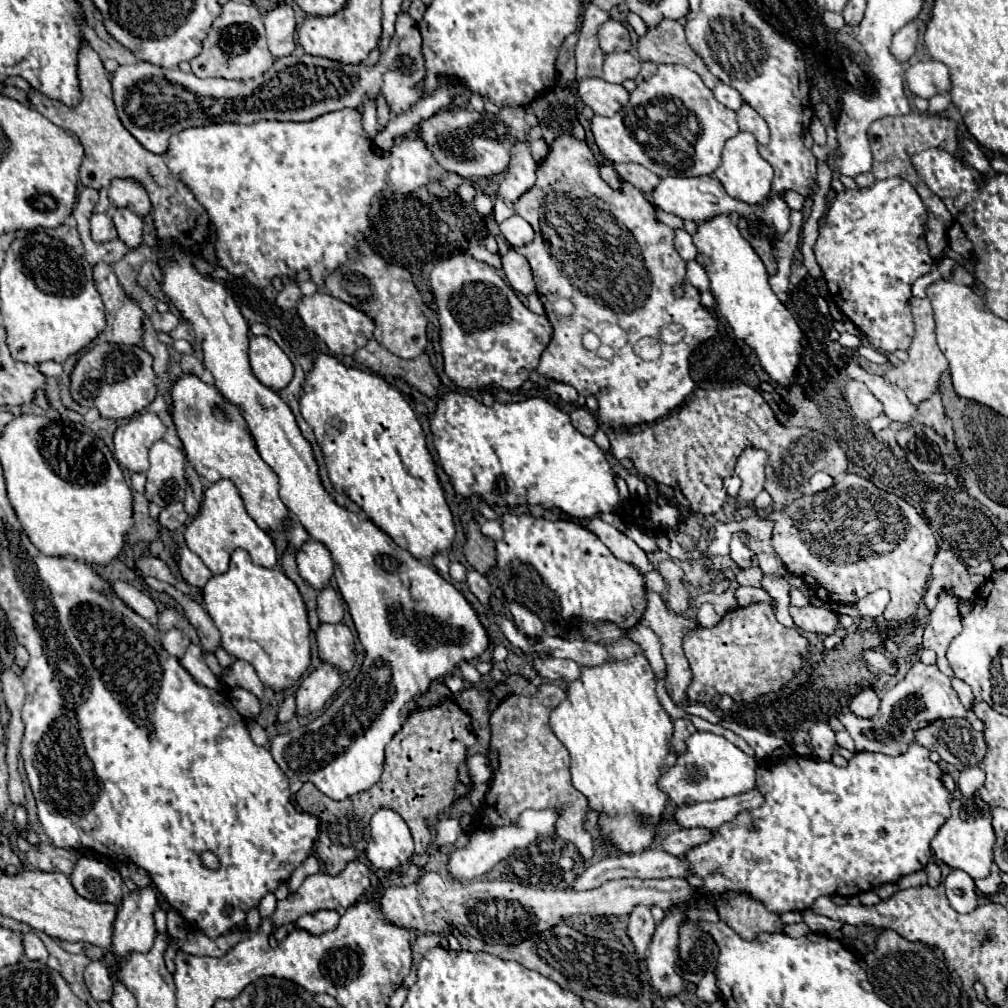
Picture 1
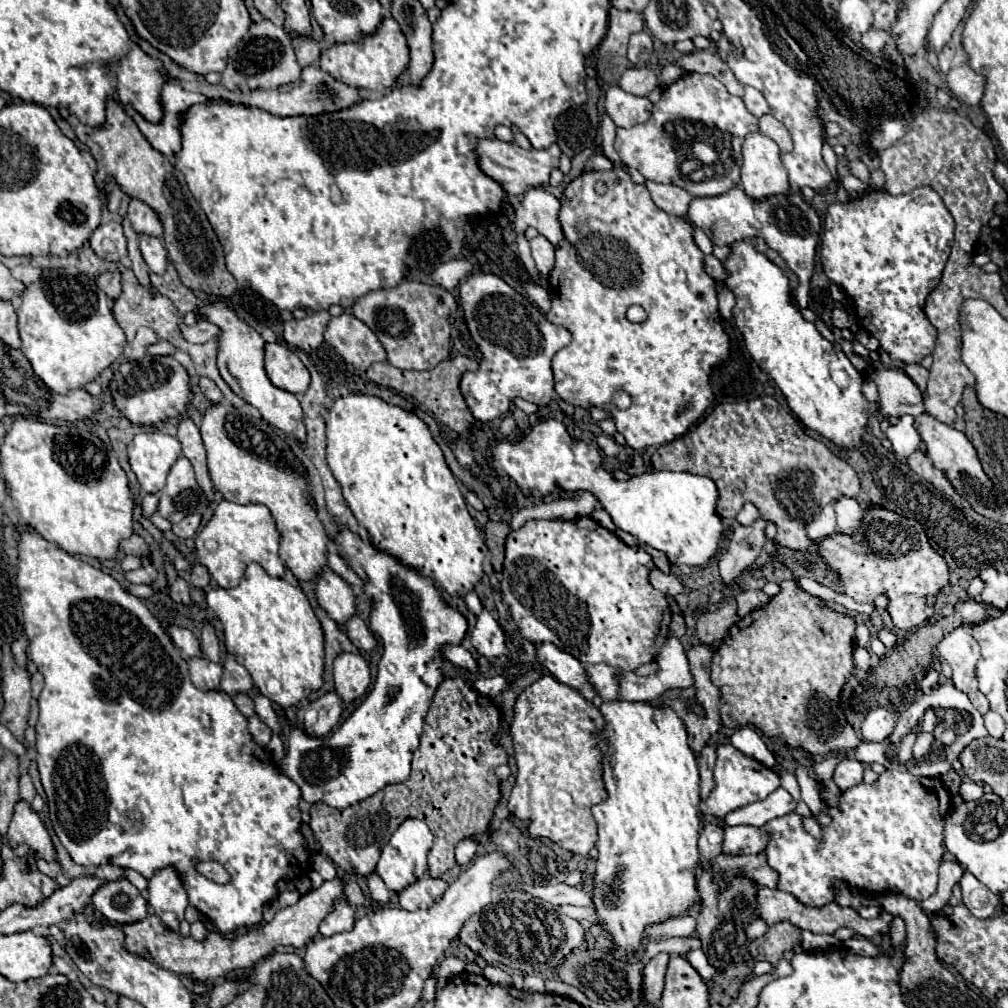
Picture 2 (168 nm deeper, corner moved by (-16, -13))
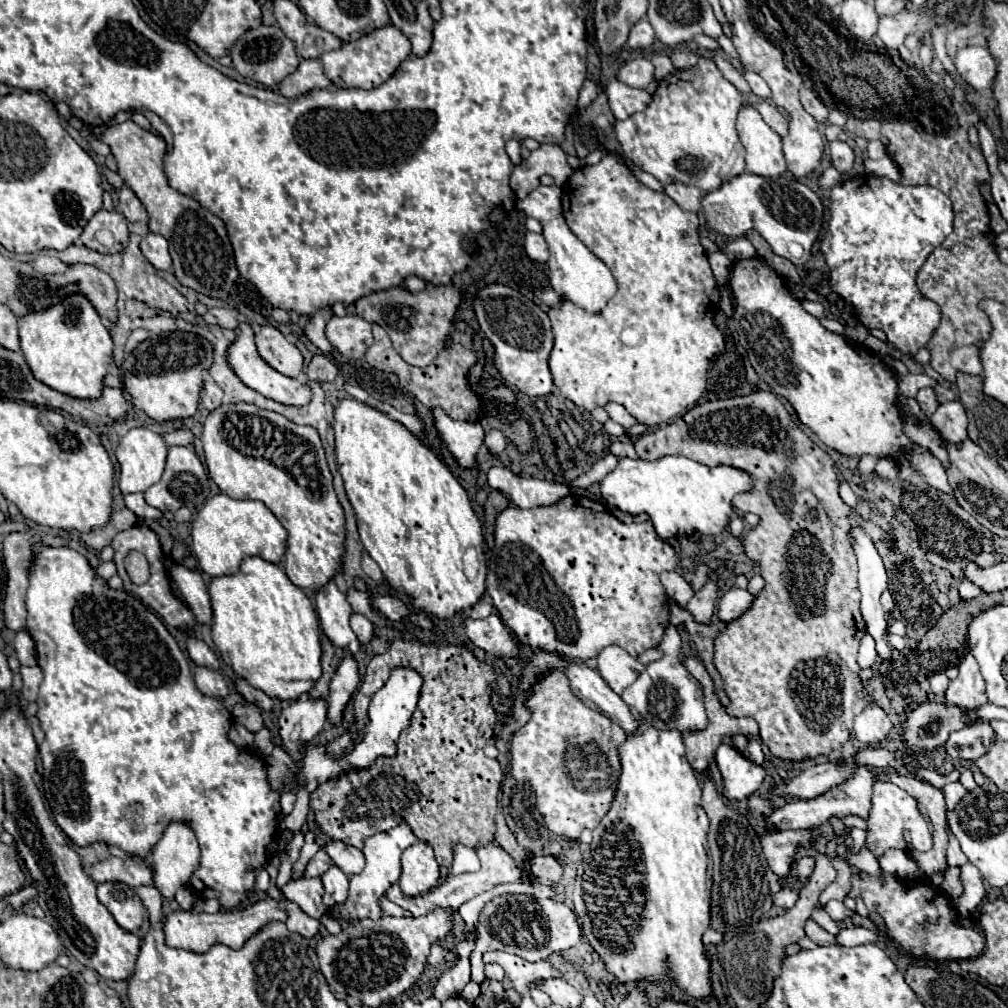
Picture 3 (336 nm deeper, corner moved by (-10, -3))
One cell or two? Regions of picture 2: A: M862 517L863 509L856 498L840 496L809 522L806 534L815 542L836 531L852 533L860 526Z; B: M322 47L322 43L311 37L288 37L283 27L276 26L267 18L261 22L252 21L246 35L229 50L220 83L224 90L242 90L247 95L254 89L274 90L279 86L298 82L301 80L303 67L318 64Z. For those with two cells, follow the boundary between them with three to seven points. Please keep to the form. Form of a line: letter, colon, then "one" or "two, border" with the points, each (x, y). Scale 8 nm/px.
A: two, border (833, 503), (836, 517), (837, 530)
B: two, border (292, 38), (291, 43), (296, 59), (302, 67)

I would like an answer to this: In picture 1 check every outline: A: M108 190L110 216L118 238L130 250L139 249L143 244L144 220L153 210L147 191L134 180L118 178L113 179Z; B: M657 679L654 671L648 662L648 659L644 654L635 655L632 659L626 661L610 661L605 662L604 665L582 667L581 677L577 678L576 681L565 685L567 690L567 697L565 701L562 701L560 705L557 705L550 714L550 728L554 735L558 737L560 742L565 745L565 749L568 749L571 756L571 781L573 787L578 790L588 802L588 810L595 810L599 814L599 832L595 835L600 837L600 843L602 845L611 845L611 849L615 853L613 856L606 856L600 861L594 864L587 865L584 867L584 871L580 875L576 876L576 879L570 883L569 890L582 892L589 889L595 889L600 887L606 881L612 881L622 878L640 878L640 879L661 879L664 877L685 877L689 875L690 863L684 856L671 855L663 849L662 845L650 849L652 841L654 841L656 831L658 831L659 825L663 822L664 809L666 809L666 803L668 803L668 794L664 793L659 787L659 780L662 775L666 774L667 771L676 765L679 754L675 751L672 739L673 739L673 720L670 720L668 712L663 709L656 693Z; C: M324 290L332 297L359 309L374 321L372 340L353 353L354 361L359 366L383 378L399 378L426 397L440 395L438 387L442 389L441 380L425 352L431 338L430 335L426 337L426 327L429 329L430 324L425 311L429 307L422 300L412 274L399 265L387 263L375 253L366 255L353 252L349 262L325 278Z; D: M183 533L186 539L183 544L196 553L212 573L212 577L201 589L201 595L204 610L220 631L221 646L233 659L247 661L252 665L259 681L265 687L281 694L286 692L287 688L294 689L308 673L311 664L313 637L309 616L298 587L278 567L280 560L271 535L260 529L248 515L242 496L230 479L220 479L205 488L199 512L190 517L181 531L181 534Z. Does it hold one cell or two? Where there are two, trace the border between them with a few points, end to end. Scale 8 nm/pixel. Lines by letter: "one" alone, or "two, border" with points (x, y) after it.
A: two, border (111, 207), (129, 208), (145, 218)
B: two, border (649, 849), (642, 852), (615, 855)
C: two, border (372, 338), (402, 358), (416, 358), (424, 352)
D: two, border (277, 567), (256, 564), (243, 549), (237, 548), (230, 555), (227, 569), (212, 574)

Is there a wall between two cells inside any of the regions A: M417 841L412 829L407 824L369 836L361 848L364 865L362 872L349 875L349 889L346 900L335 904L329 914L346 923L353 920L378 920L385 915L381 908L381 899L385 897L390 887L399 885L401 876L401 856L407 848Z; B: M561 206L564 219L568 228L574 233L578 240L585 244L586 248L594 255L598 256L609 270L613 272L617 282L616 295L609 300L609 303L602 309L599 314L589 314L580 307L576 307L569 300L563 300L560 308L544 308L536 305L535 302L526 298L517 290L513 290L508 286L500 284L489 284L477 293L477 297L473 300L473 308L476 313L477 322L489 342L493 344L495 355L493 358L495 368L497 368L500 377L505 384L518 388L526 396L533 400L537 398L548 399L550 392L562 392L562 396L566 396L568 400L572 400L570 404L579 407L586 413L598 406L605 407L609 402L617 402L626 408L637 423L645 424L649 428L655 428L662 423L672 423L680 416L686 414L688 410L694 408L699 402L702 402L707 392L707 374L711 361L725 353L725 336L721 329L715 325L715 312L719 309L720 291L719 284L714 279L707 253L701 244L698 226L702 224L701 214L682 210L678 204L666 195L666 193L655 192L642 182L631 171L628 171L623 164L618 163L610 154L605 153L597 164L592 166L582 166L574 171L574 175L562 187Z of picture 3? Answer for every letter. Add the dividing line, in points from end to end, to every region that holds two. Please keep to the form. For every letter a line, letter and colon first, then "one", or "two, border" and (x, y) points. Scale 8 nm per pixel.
A: one
B: two, border (546, 309), (552, 334), (548, 367), (552, 377), (552, 384), (556, 391)

